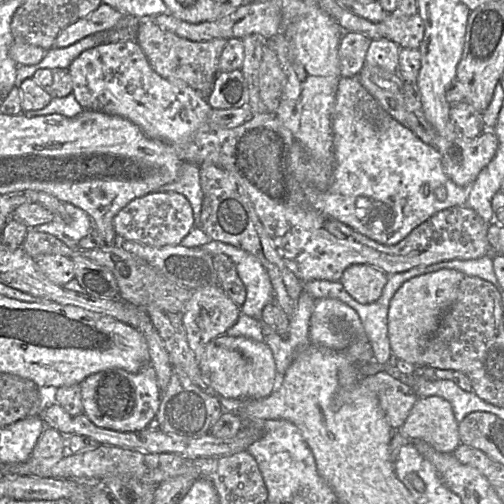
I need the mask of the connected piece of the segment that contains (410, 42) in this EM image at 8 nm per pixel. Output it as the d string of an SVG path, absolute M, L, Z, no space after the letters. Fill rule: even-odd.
M393 12L381 23L375 23L381 28L383 37L397 43L401 48L418 49L423 37L425 26L419 14L400 17Z

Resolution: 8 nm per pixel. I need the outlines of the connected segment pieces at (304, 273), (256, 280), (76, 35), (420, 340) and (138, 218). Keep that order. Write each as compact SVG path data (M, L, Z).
M135 40L103 43L89 48L72 61L67 70L72 80L72 93L85 110L100 111L130 120L148 137L173 146L184 162L199 166L206 162L214 162L227 170L249 196L265 232L285 265L303 283L311 280L339 281L345 269L353 264L366 264L387 274L395 274L416 266L428 266L447 260L472 260L489 254L489 224L467 205L437 212L396 245L380 244L318 211L291 171L288 157L295 139L275 114L256 113L232 128L210 124L212 107L204 96L186 83L168 80L155 72Z
M210 240L200 248L210 255L224 254L232 260L247 293L240 307L241 312L261 320L264 307L274 302L274 291L271 279L259 259L245 250L216 240Z
M102 3L96 10L66 27L57 36L54 47L67 47L89 35L109 31L116 27L123 17L122 12Z
M441 269L406 281L392 297L388 310L388 338L392 359L426 366L423 351L428 338L437 329L441 317L455 301L465 275L454 269Z
M157 191L135 198L113 219L114 230L122 239L161 247L179 245L196 227L195 216L188 199L174 191Z

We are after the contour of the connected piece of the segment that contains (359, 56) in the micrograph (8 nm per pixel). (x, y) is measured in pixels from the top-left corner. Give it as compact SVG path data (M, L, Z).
M344 32L338 49L342 78L359 74L366 63L366 54L372 39L360 32Z

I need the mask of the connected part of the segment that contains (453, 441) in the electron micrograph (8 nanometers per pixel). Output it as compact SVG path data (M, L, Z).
M431 396L419 398L412 407L404 424L395 429L394 434L400 433L409 440L423 440L442 453L453 453L460 445L457 420L451 404L442 397Z

